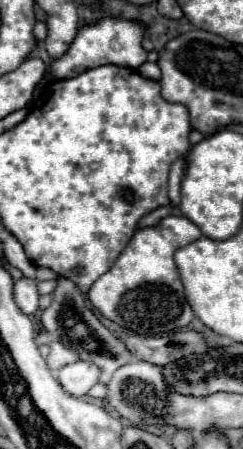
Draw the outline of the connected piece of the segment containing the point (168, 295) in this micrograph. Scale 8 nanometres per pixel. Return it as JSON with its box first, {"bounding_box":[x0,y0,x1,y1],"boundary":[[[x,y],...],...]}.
{"bounding_box":[87,216,201,336],"boundary":[[[167,216],[155,226],[137,230],[113,266],[87,290],[87,298],[105,318],[141,336],[189,326],[193,310],[185,300],[173,254],[177,248],[195,242],[195,238],[201,238],[201,230],[185,216]]]}

